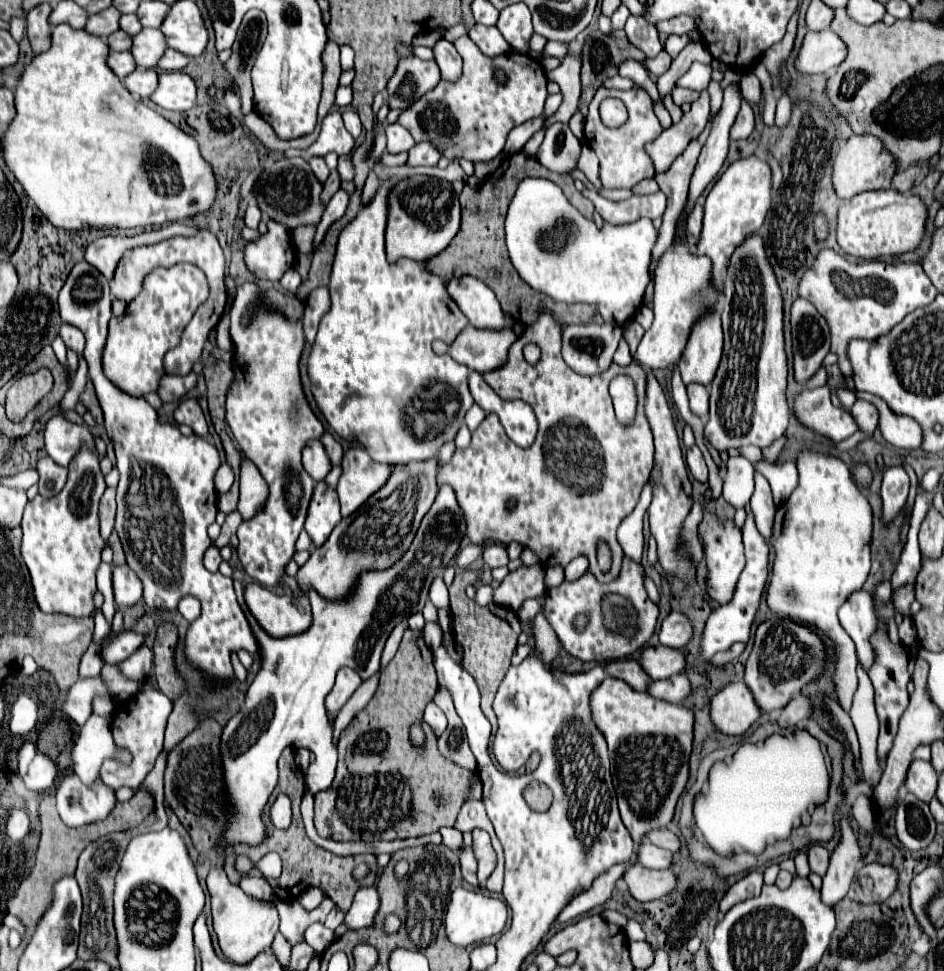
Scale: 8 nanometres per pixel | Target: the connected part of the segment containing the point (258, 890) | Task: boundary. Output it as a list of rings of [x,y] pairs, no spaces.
[[[241,877],[239,885],[245,893],[253,895],[256,899],[263,901],[273,900],[273,890],[263,878],[253,879],[253,877]]]

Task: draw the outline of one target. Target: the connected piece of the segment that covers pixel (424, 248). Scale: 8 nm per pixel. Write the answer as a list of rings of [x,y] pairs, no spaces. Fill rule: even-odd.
[[[427,175],[401,179],[389,195],[389,221],[387,221],[387,255],[389,261],[409,257],[419,263],[443,251],[459,231],[461,207],[453,187],[447,181]],[[419,207],[419,219],[417,219]]]

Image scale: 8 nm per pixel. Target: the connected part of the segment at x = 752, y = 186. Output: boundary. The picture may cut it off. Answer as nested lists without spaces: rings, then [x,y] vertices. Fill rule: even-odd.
[[[751,155],[747,159],[739,159],[727,167],[727,171],[715,181],[703,211],[703,229],[701,239],[695,247],[697,255],[705,255],[713,263],[713,287],[717,287],[719,295],[723,291],[725,271],[729,267],[729,259],[733,251],[765,221],[765,215],[771,207],[771,167],[765,165],[763,159]]]

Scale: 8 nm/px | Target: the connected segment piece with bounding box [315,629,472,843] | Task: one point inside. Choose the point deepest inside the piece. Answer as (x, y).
(381, 806)

